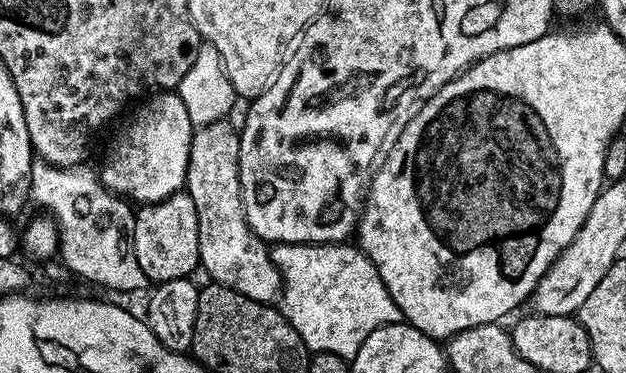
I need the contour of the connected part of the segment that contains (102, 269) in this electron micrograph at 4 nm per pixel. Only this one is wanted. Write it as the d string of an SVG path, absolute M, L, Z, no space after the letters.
M44 161L34 162L31 169L32 202L44 209L57 222L60 262L69 266L70 272L97 287L106 287L109 291L141 291L147 287L143 269L139 269L139 261L135 261L135 221L130 204L122 196L113 194L102 185L98 172L89 165L79 167L52 167Z

